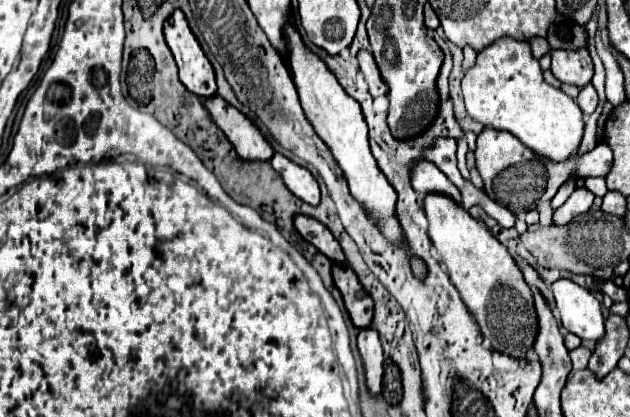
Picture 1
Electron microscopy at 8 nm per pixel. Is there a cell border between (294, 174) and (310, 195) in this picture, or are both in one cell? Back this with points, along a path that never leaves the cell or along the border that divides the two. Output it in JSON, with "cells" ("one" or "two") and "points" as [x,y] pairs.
{"cells":"one","points":[[300,186]]}

